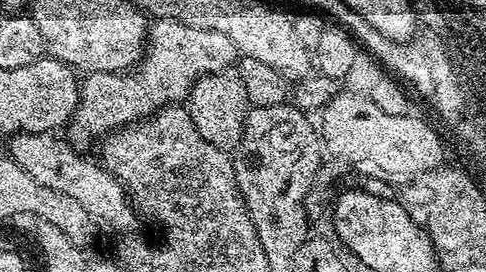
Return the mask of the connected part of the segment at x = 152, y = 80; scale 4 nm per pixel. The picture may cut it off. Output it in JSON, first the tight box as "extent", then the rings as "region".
{"extent":[69,18,236,148],"region":[[[168,18],[152,21],[145,57],[137,68],[118,74],[87,74],[82,79],[79,106],[69,123],[70,141],[83,148],[98,138],[106,139],[126,127],[142,123],[163,107],[182,103],[200,78],[230,71],[236,62],[236,51],[225,44],[221,32],[193,28]]]}

